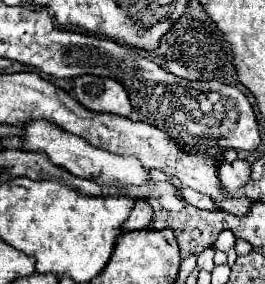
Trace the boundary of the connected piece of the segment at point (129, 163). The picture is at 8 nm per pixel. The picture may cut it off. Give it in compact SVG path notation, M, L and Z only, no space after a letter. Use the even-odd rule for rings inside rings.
M31 122L25 126L25 136L23 136L23 150L29 152L45 152L51 162L57 166L65 168L73 176L95 180L101 186L143 186L149 180L147 168L143 168L141 160L135 156L121 156L113 154L95 146L89 146L83 138L77 138L73 134L65 134L63 130L53 130L49 122Z

